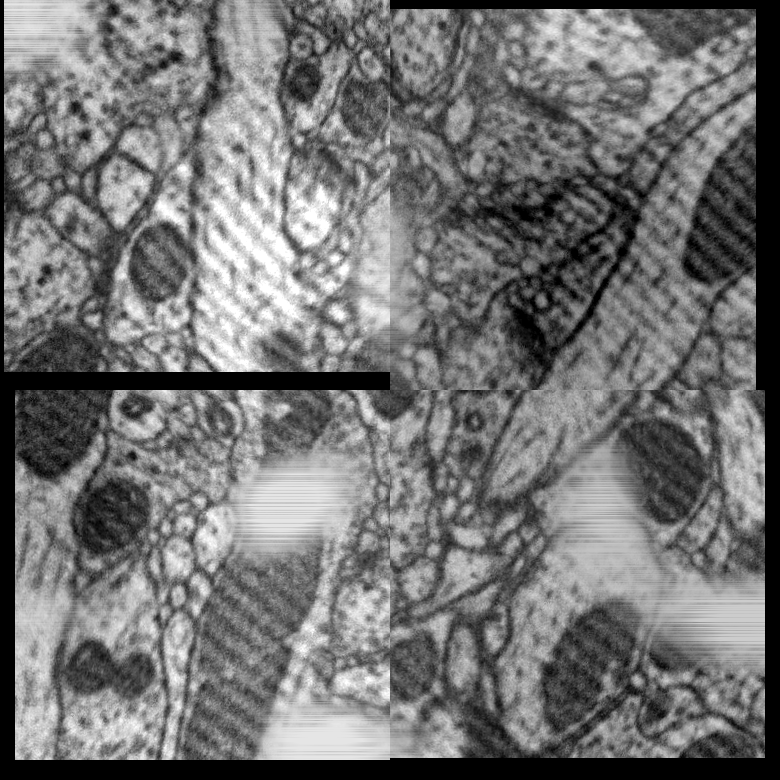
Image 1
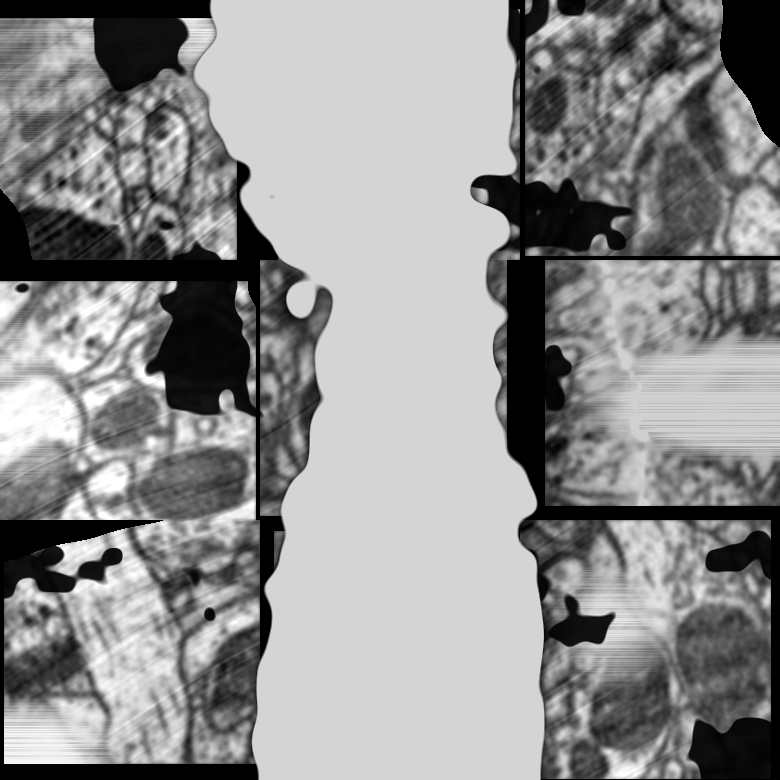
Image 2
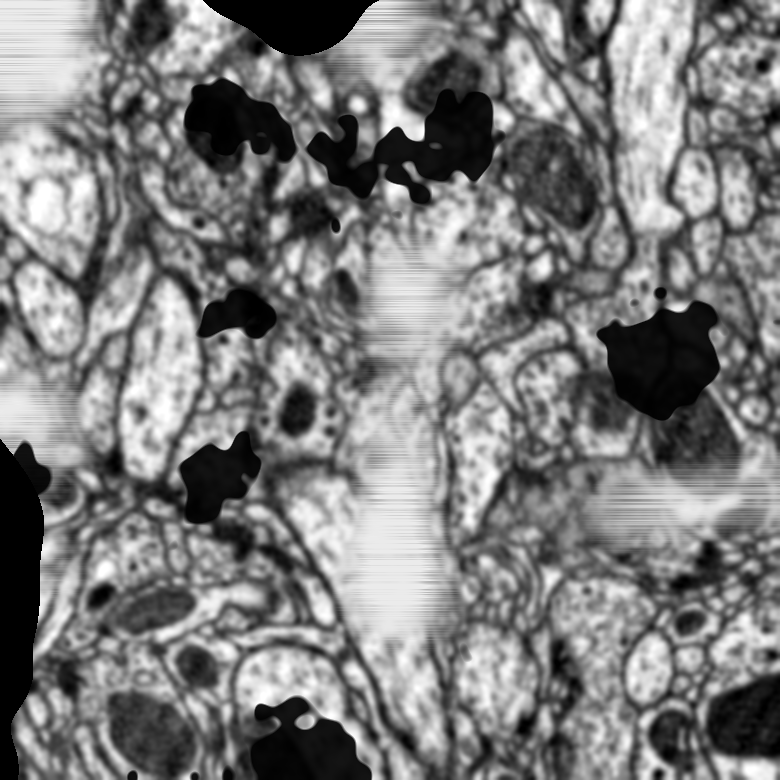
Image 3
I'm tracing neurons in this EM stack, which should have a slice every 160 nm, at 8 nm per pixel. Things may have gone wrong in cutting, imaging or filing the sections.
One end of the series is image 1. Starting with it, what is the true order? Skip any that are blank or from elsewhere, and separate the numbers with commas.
1, 2, 3

